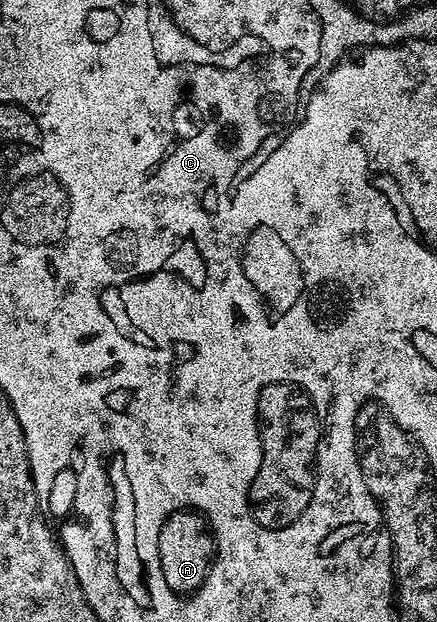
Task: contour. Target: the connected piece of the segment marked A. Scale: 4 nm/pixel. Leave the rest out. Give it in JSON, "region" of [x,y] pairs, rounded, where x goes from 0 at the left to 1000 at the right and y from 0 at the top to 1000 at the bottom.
{"region":[[[449,814],[387,817],[387,823],[368,830],[368,842],[359,842],[359,875],[350,875],[350,881],[359,881],[359,920],[368,920],[368,932],[378,932],[378,945],[387,945],[387,958],[396,958],[405,971],[451,965],[451,958],[469,952],[497,900],[506,900],[506,868],[497,868],[487,830],[478,830],[469,817]]]}

